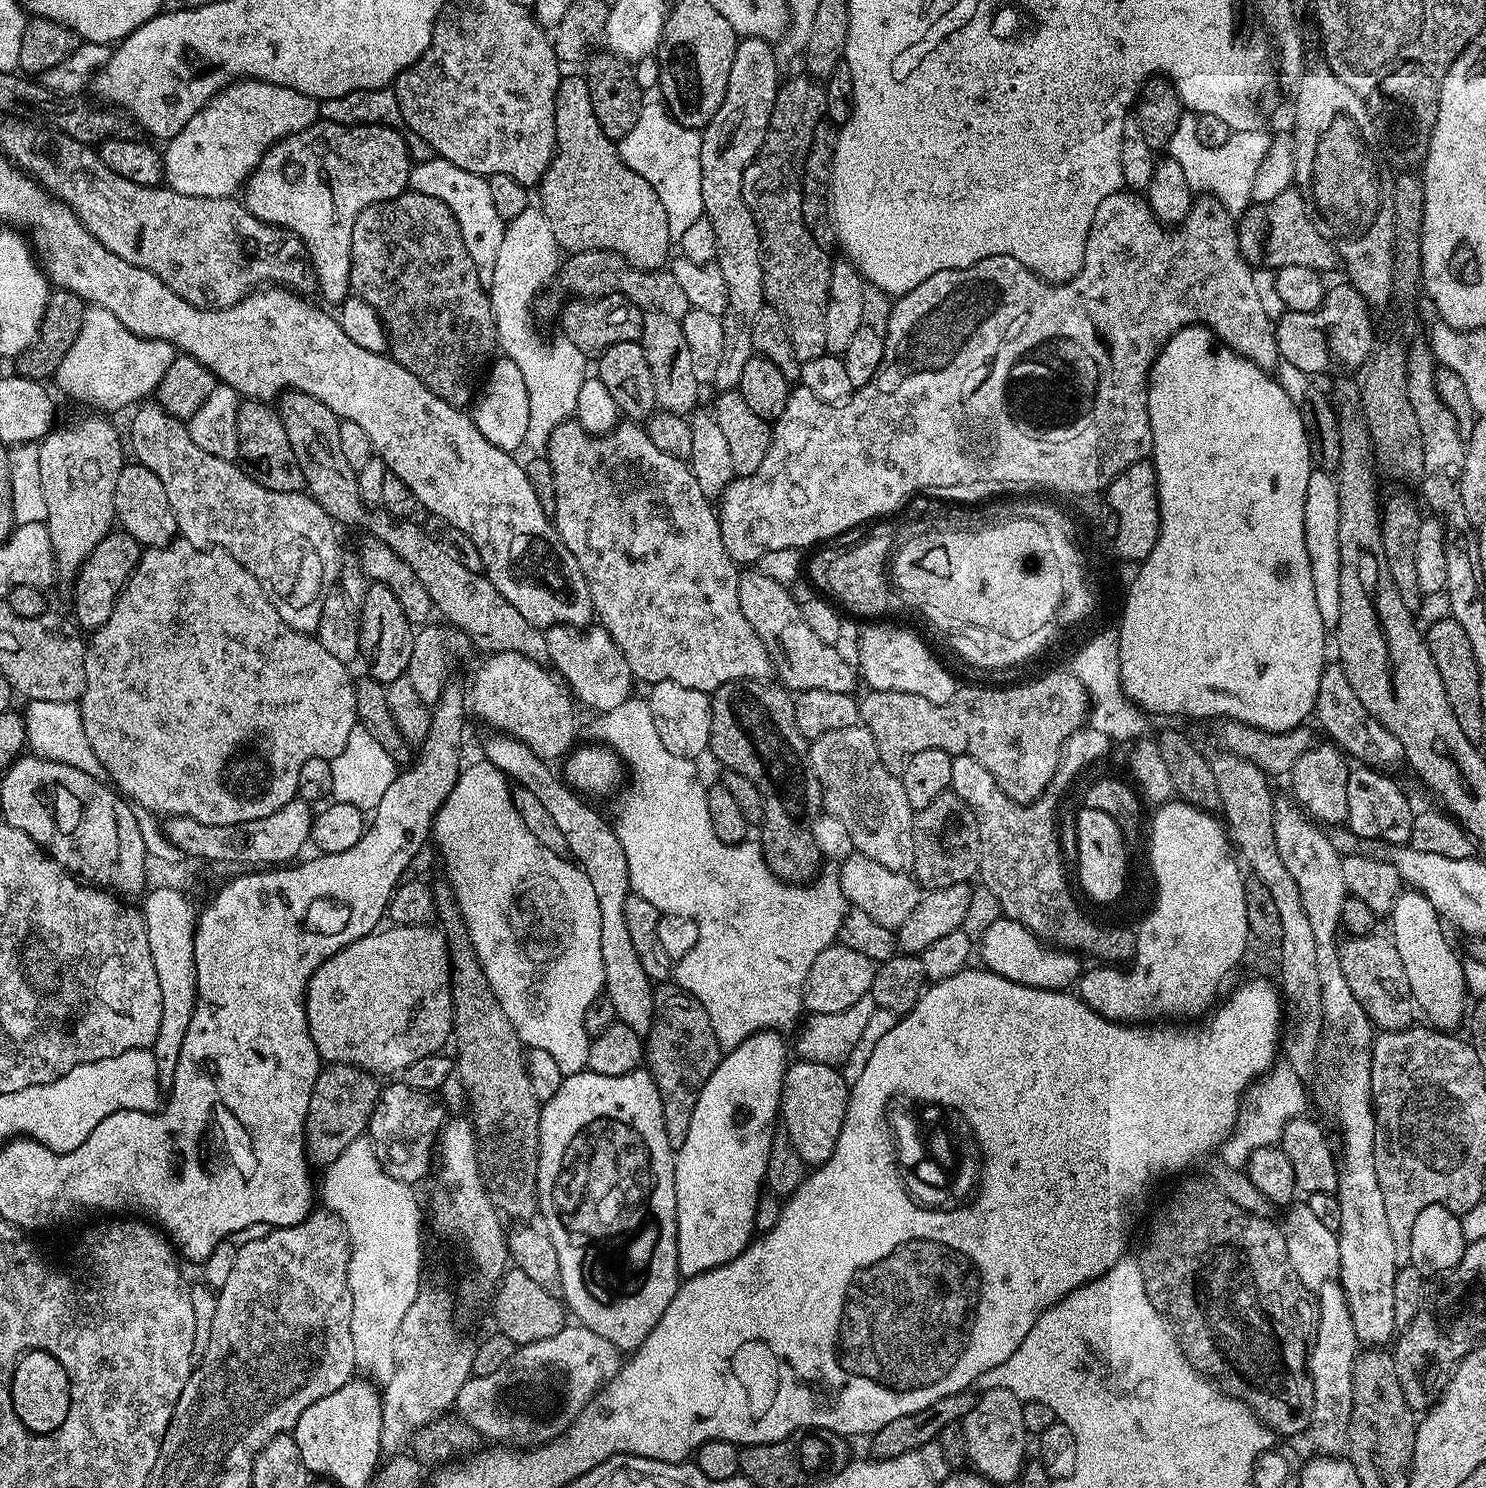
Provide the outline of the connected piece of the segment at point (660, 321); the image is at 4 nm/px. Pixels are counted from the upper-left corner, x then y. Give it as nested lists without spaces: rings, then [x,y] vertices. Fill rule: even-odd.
[[[644,312],[644,325],[639,338],[654,374],[654,394],[656,403],[665,412],[688,414],[697,407],[702,386],[694,378],[690,346],[686,334],[682,334],[680,321],[661,312]],[[696,404],[696,405],[695,405]]]

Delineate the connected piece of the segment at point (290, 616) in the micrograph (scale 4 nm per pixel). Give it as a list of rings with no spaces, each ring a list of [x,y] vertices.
[[[144,402],[136,410],[132,416],[131,455],[133,452],[139,463],[158,474],[158,482],[162,482],[166,498],[170,498],[170,510],[174,510],[179,535],[199,548],[222,548],[230,553],[235,560],[242,562],[242,566],[246,566],[246,570],[250,570],[250,574],[254,574],[254,578],[260,580],[274,610],[282,614],[291,628],[315,633],[318,618],[322,618],[324,596],[337,583],[342,567],[340,544],[336,541],[338,528],[330,514],[326,514],[326,510],[322,510],[307,491],[275,492],[249,478],[239,463],[206,454],[206,450],[199,448],[194,438],[190,438],[187,423],[174,419],[159,403]]]

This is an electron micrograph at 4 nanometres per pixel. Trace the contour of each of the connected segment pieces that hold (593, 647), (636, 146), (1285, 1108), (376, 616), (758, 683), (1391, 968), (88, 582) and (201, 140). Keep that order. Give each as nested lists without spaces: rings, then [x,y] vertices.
[[[558,624],[547,629],[544,637],[551,667],[570,689],[571,695],[579,703],[581,700],[586,707],[593,708],[593,713],[614,710],[614,706],[626,702],[633,695],[634,677],[630,666],[606,629],[599,626],[569,628],[567,624]]]
[[[645,103],[638,114],[638,122],[634,122],[634,130],[618,141],[620,160],[634,174],[646,178],[650,186],[654,186],[654,194],[662,198],[662,206],[666,206],[666,222],[670,226],[673,241],[678,242],[686,229],[694,226],[704,216],[702,202],[702,135],[695,128],[682,126],[668,113],[663,103]]]
[[[1283,1062],[1273,1064],[1270,1071],[1261,1076],[1258,1082],[1253,1083],[1250,1091],[1243,1097],[1236,1125],[1232,1127],[1231,1134],[1218,1150],[1219,1163],[1231,1168],[1247,1169],[1252,1152],[1271,1144],[1279,1145],[1288,1121],[1305,1115],[1304,1107],[1307,1104],[1308,1096],[1304,1093],[1304,1084],[1300,1081],[1299,1074]]]
[[[369,583],[364,601],[358,606],[358,631],[361,653],[365,657],[368,655],[367,675],[371,679],[386,686],[405,675],[416,632],[414,625],[406,618],[402,602],[394,598],[394,590],[390,590],[386,584]]]
[[[735,680],[726,682],[711,693],[710,752],[724,763],[722,765],[725,769],[744,775],[761,793],[764,816],[758,843],[764,849],[764,860],[776,879],[803,885],[817,875],[822,864],[822,855],[815,844],[812,829],[816,817],[822,812],[820,783],[812,772],[809,741],[804,739],[794,722],[794,699],[788,688],[772,683],[763,680]]]
[[[1387,935],[1353,936],[1339,945],[1340,965],[1346,974],[1346,982],[1358,998],[1358,1002],[1368,1011],[1368,1019],[1377,1029],[1385,1032],[1402,1030],[1413,1023],[1414,1003],[1407,981],[1406,968],[1393,941]]]
[[[123,530],[109,532],[106,538],[102,538],[102,542],[98,542],[98,546],[94,546],[90,558],[86,558],[86,562],[74,577],[76,583],[74,620],[81,629],[95,630],[108,621],[124,583],[132,577],[133,570],[138,566],[141,551],[142,546],[138,541]]]
[[[247,78],[228,85],[217,92],[205,108],[182,131],[167,141],[168,149],[163,149],[164,180],[167,187],[178,194],[194,194],[198,198],[218,198],[232,196],[241,191],[242,185],[252,175],[258,162],[277,140],[283,140],[292,132],[301,132],[320,120],[320,104],[306,94],[298,94],[298,90],[290,90],[286,86],[278,86],[261,80]]]

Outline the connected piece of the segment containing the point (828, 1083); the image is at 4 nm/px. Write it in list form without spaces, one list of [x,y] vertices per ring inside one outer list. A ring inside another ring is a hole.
[[[801,1059],[789,1063],[782,1082],[779,1119],[790,1142],[794,1142],[794,1150],[802,1154],[805,1165],[825,1164],[830,1154],[834,1154],[838,1134],[842,1134],[842,1122],[846,1118],[849,1095],[849,1081],[845,1080],[837,1069]]]

